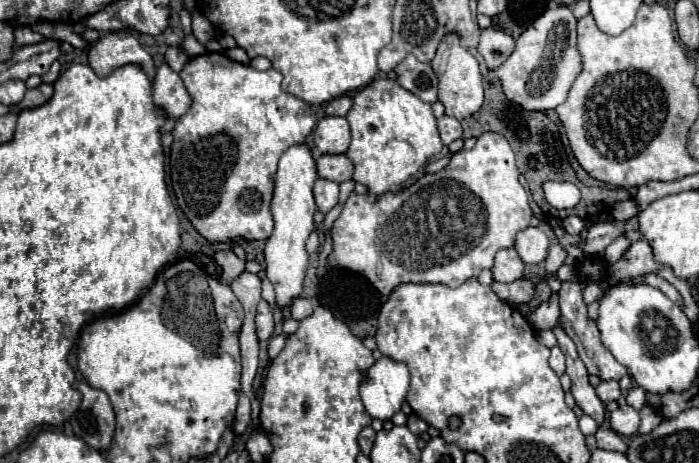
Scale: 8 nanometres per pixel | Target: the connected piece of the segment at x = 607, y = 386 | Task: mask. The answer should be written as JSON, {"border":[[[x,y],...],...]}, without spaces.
{"border":[[[607,380],[607,382],[601,382],[597,388],[595,388],[597,396],[607,404],[611,400],[619,400],[621,396],[621,388],[619,388],[619,382],[615,380]]]}

